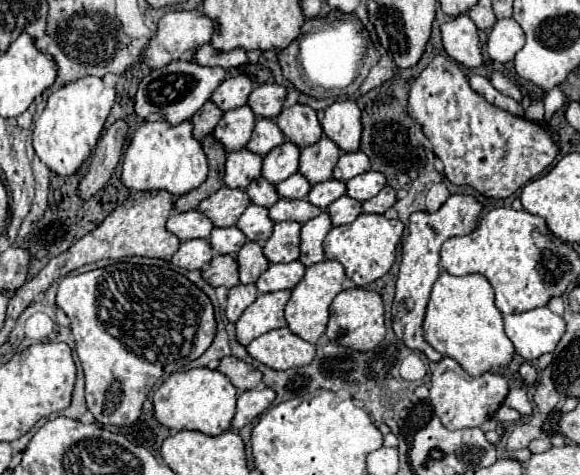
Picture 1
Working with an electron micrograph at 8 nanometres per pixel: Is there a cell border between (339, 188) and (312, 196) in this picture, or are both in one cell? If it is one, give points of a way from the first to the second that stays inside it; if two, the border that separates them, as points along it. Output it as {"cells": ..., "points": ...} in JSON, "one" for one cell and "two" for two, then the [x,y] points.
{"cells":"one","points":[[325,187]]}

